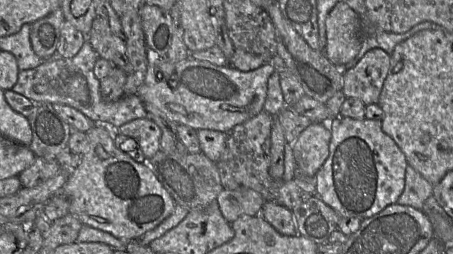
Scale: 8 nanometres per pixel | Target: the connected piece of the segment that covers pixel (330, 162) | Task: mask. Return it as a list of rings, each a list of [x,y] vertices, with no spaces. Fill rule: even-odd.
[[[334,117],[328,123],[331,130],[330,151],[315,175],[316,194],[341,217],[365,219],[394,204],[405,187],[408,162],[395,141],[382,130],[378,119]]]

